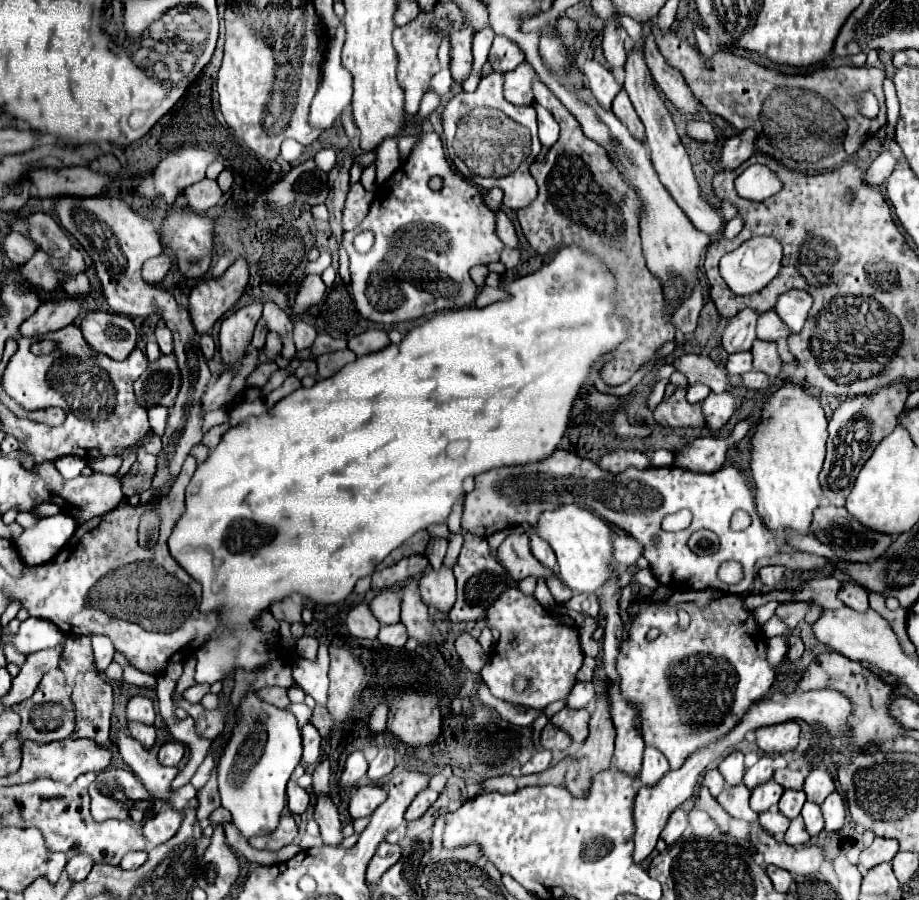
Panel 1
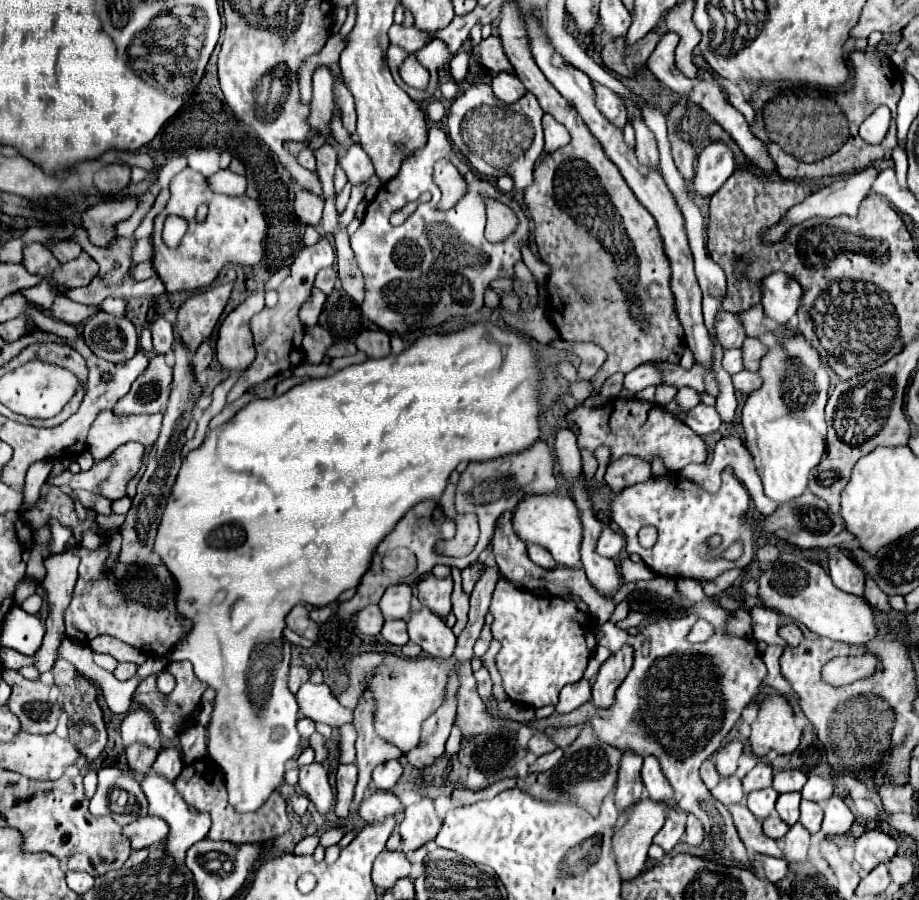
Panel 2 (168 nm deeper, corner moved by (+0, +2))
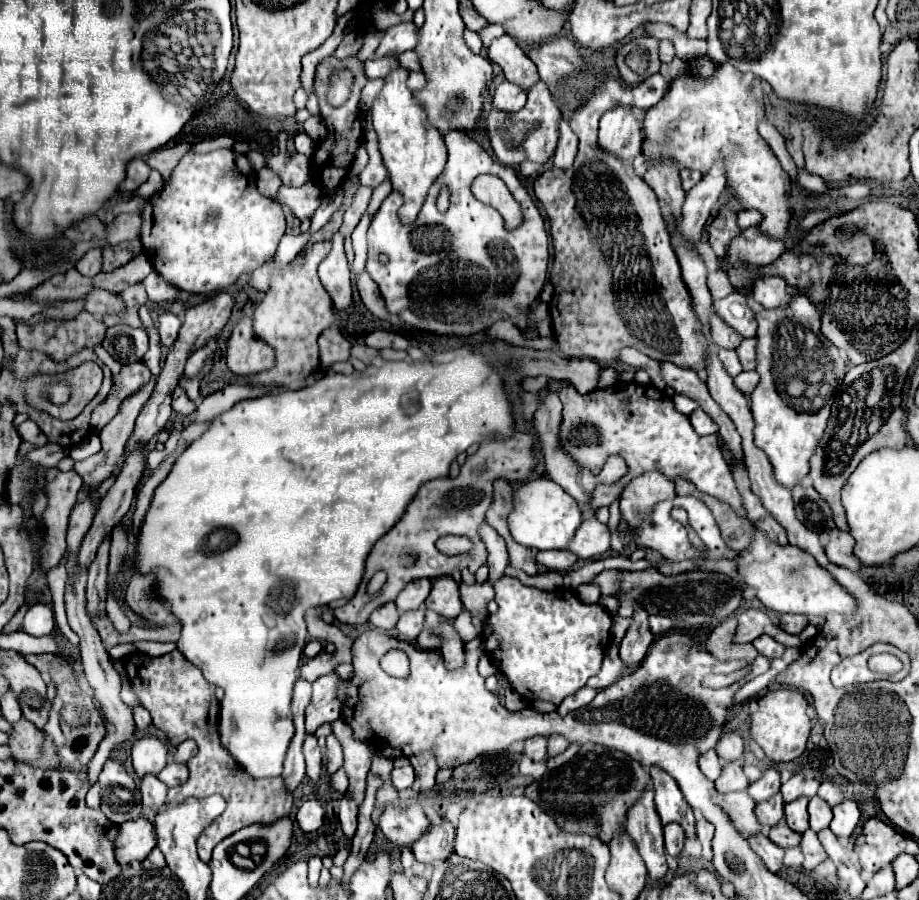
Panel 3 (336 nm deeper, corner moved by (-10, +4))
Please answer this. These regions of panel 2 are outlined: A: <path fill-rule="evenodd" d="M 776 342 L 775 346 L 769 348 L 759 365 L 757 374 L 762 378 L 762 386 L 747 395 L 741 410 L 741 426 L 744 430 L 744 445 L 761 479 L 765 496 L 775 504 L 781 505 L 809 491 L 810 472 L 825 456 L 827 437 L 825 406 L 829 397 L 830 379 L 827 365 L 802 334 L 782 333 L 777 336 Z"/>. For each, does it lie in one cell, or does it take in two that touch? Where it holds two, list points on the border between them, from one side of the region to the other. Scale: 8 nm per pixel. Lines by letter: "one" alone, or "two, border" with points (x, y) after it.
A: one

